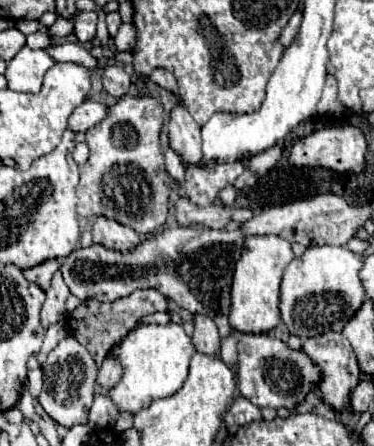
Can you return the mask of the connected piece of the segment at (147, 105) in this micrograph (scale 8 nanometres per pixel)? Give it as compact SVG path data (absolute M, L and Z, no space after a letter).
M131 95L131 97L121 97L115 105L109 107L107 117L97 123L93 129L89 129L87 135L87 145L89 145L89 159L87 163L79 169L79 185L77 185L77 213L79 217L107 217L113 219L121 225L131 227L139 235L153 235L159 229L163 229L169 213L169 173L165 169L165 159L161 153L161 129L163 129L163 105L159 99L149 97L149 95Z

